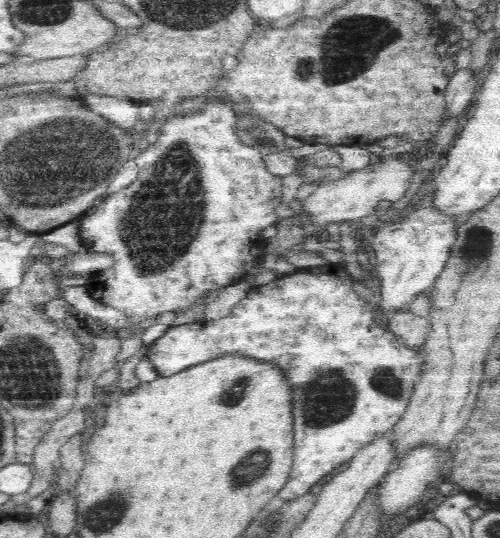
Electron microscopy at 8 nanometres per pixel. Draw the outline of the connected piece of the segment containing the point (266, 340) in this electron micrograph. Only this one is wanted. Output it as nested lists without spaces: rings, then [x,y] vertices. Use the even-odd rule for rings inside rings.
[[[329,262],[291,275],[278,275],[267,284],[251,288],[229,316],[169,327],[163,336],[147,346],[145,356],[159,377],[168,377],[225,355],[257,358],[285,370],[293,386],[294,462],[288,482],[266,506],[269,511],[279,510],[286,502],[307,495],[322,478],[330,476],[333,470],[350,462],[363,446],[371,444],[375,436],[391,432],[409,406],[423,362],[419,349],[407,346],[401,337],[380,324],[370,302],[366,303],[353,291],[353,283],[345,266]]]

